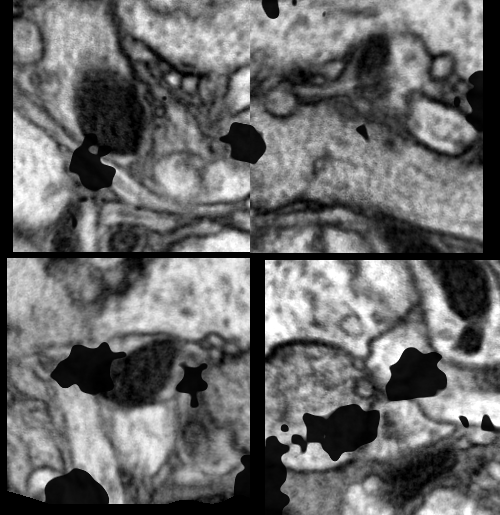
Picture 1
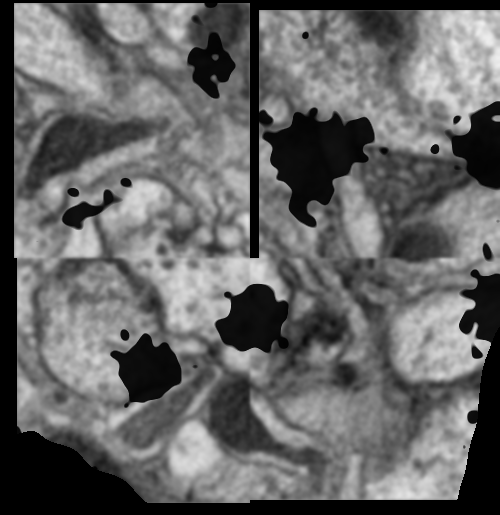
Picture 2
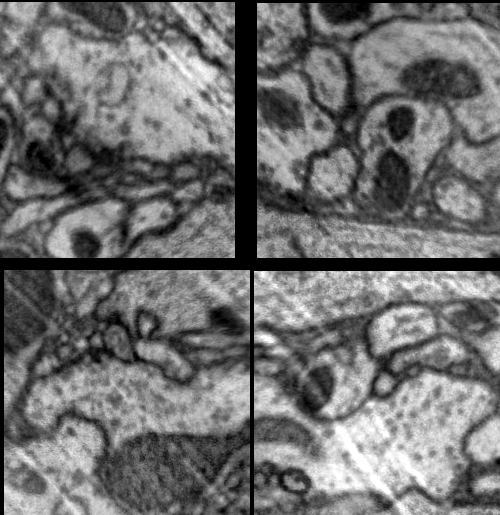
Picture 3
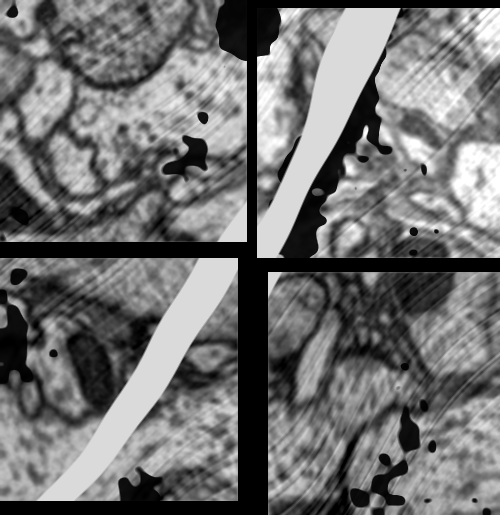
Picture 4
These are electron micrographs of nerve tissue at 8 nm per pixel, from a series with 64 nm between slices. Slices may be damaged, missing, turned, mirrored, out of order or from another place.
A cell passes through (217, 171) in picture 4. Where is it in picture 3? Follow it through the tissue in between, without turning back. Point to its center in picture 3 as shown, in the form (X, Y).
(184, 171)

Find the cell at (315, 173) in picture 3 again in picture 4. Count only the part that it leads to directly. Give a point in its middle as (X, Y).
(73, 167)

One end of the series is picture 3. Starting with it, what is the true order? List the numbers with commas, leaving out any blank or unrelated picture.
3, 1, 4, 2

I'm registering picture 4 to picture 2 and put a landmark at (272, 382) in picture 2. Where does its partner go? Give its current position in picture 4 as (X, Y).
(288, 42)

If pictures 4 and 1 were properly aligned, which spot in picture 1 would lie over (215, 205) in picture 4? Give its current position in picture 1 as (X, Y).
(243, 188)

